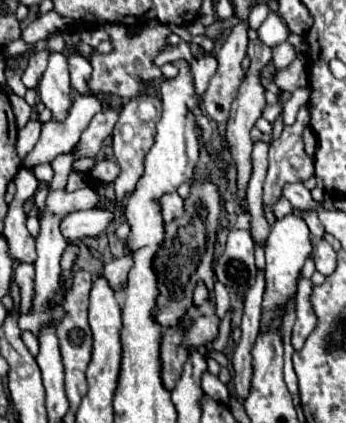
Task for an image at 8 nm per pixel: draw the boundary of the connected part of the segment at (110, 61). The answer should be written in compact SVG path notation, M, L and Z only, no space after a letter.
M148 22L142 26L142 30L134 38L126 38L126 26L124 24L106 24L106 32L110 34L110 40L114 42L114 50L110 54L94 54L90 58L92 64L92 76L88 82L88 88L92 92L104 92L104 94L114 94L120 98L134 98L140 90L142 80L150 80L160 76L160 68L152 64L154 56L162 50L166 44L166 36L170 34L168 24L162 22Z

